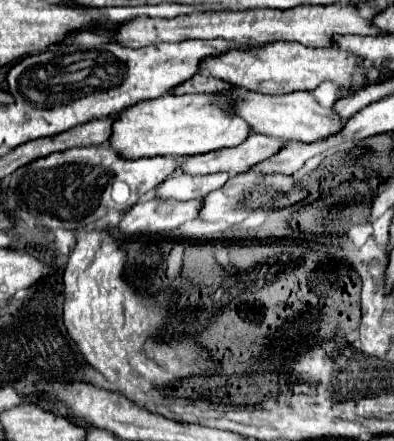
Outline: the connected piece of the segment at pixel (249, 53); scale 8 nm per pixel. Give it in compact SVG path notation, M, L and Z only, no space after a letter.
M267 42L267 44L251 44L249 48L229 50L217 56L207 56L199 62L199 72L213 76L217 80L229 82L233 86L241 86L247 90L263 92L263 94L287 94L295 90L311 90L325 80L333 80L341 86L349 84L353 74L367 74L353 52L341 48L313 48L297 42Z

